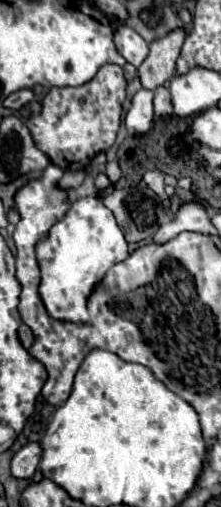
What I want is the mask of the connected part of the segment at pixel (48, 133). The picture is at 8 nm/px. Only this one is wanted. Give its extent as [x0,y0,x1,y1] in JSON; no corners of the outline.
[27,65,127,171]

